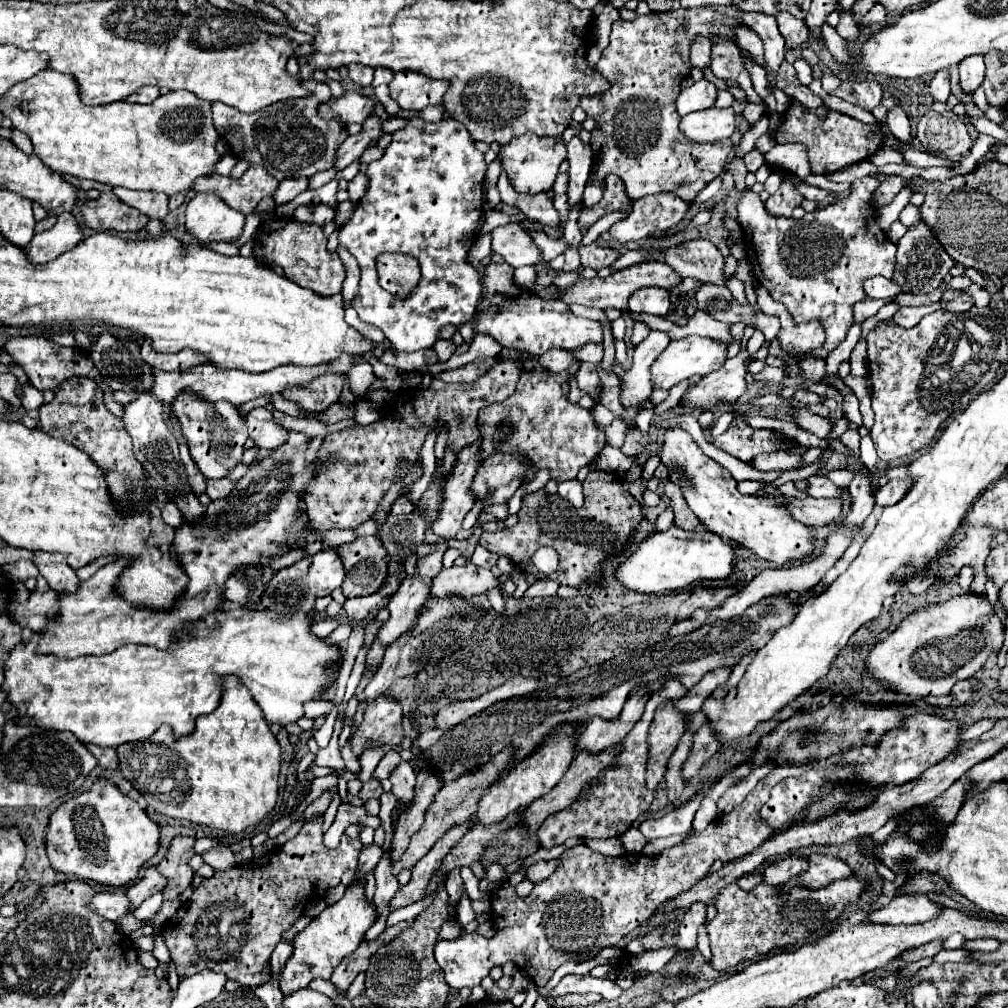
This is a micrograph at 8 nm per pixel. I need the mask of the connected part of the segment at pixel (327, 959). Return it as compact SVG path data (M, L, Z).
M365 880L355 882L345 890L345 896L339 902L327 906L303 932L295 936L293 940L295 950L279 976L281 992L291 994L295 990L301 990L309 986L313 978L329 980L333 970L341 964L341 960L359 948L365 932L375 924L375 920L377 920L377 908L371 900L367 900Z

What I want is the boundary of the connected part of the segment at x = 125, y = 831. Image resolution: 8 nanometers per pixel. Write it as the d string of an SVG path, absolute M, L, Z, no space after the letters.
M99 778L91 790L73 796L63 802L49 818L47 826L47 856L57 872L67 876L79 876L83 880L93 880L107 886L127 886L137 880L139 868L157 852L159 846L159 826L145 814L143 808L129 796L121 794L119 788L105 778Z

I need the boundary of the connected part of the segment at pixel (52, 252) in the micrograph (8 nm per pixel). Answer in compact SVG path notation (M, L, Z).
M61 214L61 218L57 218L57 224L51 230L33 236L33 240L29 242L27 254L33 262L45 264L55 260L63 252L71 250L73 246L77 246L77 242L81 240L83 240L83 230L77 224L75 216Z

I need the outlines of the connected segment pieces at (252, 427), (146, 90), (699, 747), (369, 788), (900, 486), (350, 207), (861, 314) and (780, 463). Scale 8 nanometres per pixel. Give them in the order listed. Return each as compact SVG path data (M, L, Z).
M255 408L247 414L239 412L239 416L247 424L249 438L255 442L255 446L273 450L285 442L287 430L275 424L275 420L267 408Z
M143 86L137 92L129 94L127 100L129 102L139 102L139 104L151 104L157 96L159 96L159 88L157 86Z
M705 724L697 730L695 738L693 738L693 750L687 758L687 762L683 764L683 780L689 780L693 778L699 768L721 748L721 740L717 736L717 732L713 730L711 724Z
M369 780L367 784L363 784L359 798L361 798L363 802L367 802L367 798L379 798L379 796L381 796L381 792L383 792L381 782L377 782L377 780Z
M887 482L875 492L875 506L887 508L901 500L901 494L905 494L905 482Z
M346 200L338 205L338 212L334 218L334 223L337 228L341 228L349 218L351 218L355 209L355 203L351 200Z
M867 298L867 300L861 300L861 302L857 302L853 308L853 312L855 312L855 322L863 322L863 320L867 320L867 318L871 318L871 316L875 316L877 314L877 310L883 306L883 304L887 304L887 302L891 302L891 300L885 300L885 302L881 302L881 300L873 300L873 298Z
M771 452L771 454L759 454L757 458L749 460L747 464L757 470L793 470L795 466L799 466L799 462L801 462L801 458L797 458L797 454Z

